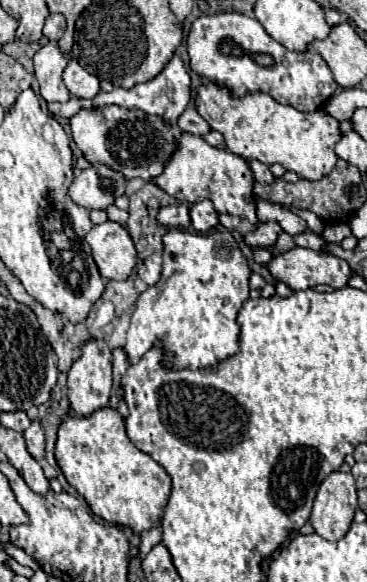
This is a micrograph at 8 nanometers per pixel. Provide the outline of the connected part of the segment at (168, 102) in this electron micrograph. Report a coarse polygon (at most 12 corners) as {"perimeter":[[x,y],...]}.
{"perimeter":[[178,54],[152,80],[92,100],[48,103],[54,116],[116,104],[168,122],[190,102],[190,74]]}

